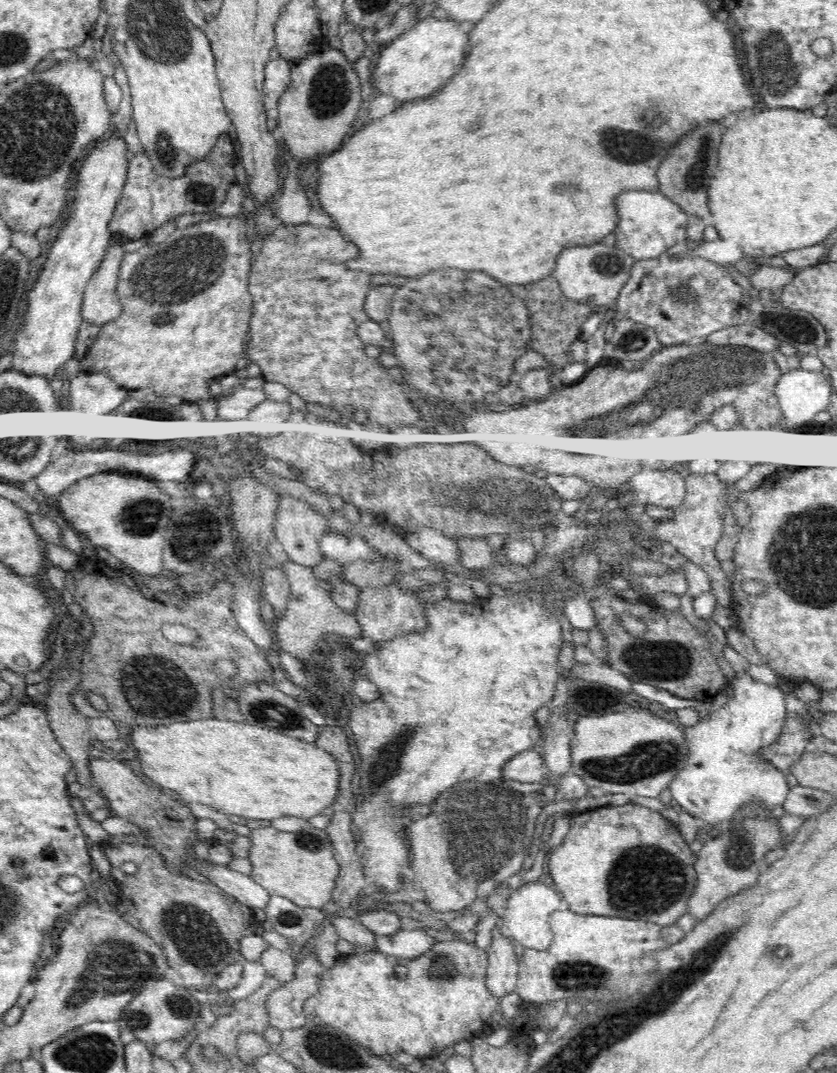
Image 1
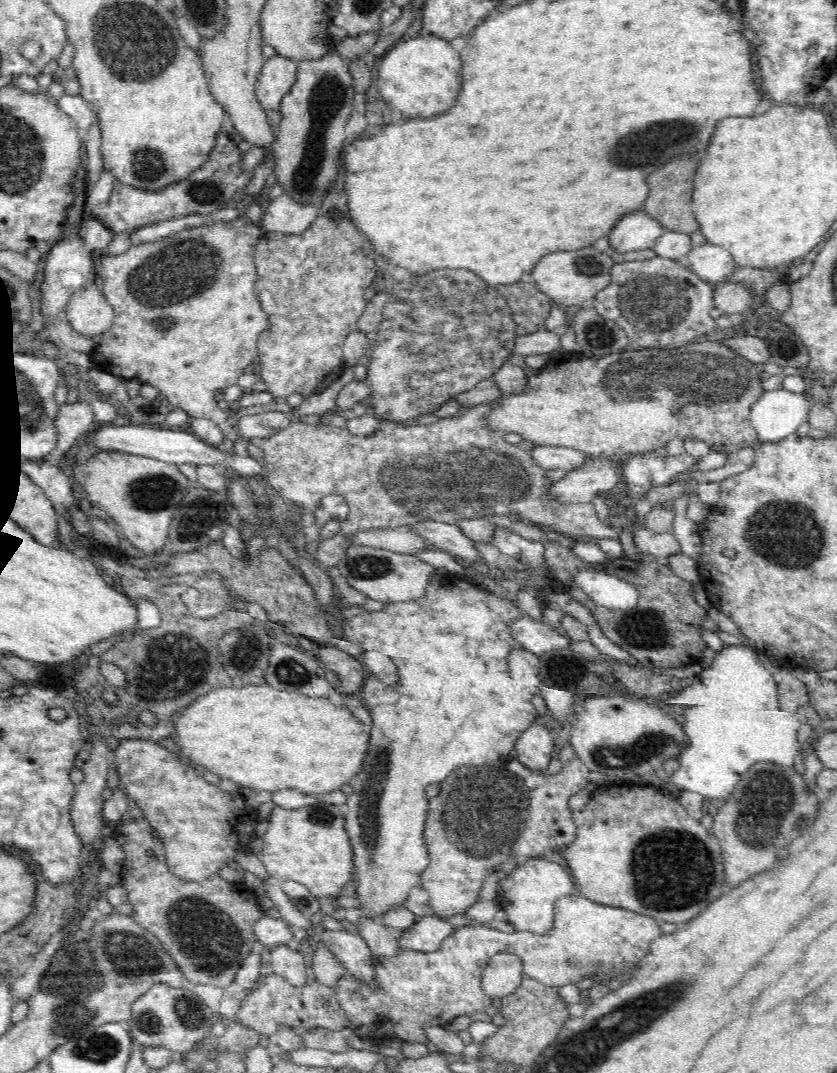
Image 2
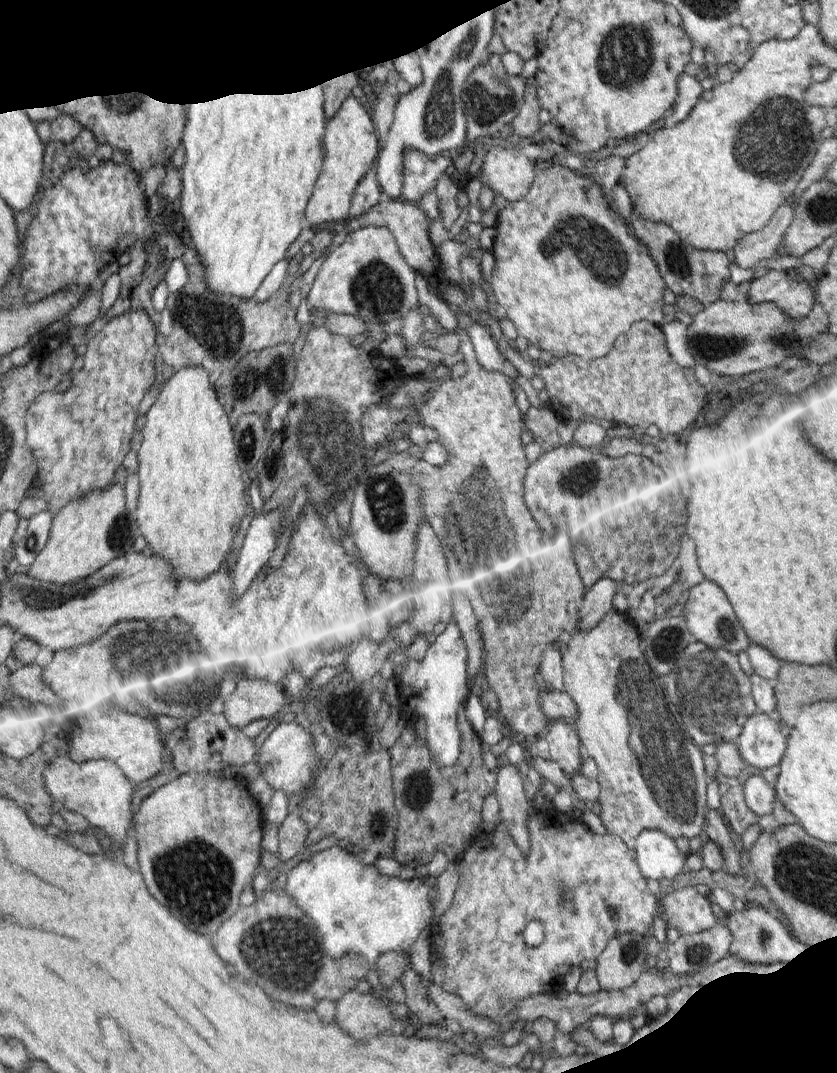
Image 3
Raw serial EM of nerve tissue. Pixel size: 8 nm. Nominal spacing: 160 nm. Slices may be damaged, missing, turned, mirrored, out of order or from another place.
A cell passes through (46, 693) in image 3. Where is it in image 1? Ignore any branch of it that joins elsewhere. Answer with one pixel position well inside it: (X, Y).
(406, 944)

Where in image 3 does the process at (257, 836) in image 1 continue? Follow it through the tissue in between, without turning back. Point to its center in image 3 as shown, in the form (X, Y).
(92, 533)

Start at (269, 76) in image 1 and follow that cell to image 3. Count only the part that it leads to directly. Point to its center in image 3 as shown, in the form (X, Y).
(793, 300)

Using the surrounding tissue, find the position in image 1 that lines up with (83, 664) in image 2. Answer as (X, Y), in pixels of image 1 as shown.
(59, 684)

